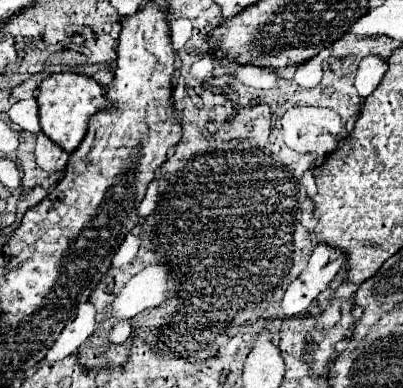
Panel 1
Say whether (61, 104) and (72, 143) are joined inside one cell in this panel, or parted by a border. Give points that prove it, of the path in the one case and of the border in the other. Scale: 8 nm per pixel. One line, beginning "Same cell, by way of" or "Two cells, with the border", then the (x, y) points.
Same cell, by way of (71, 118), (74, 133)

